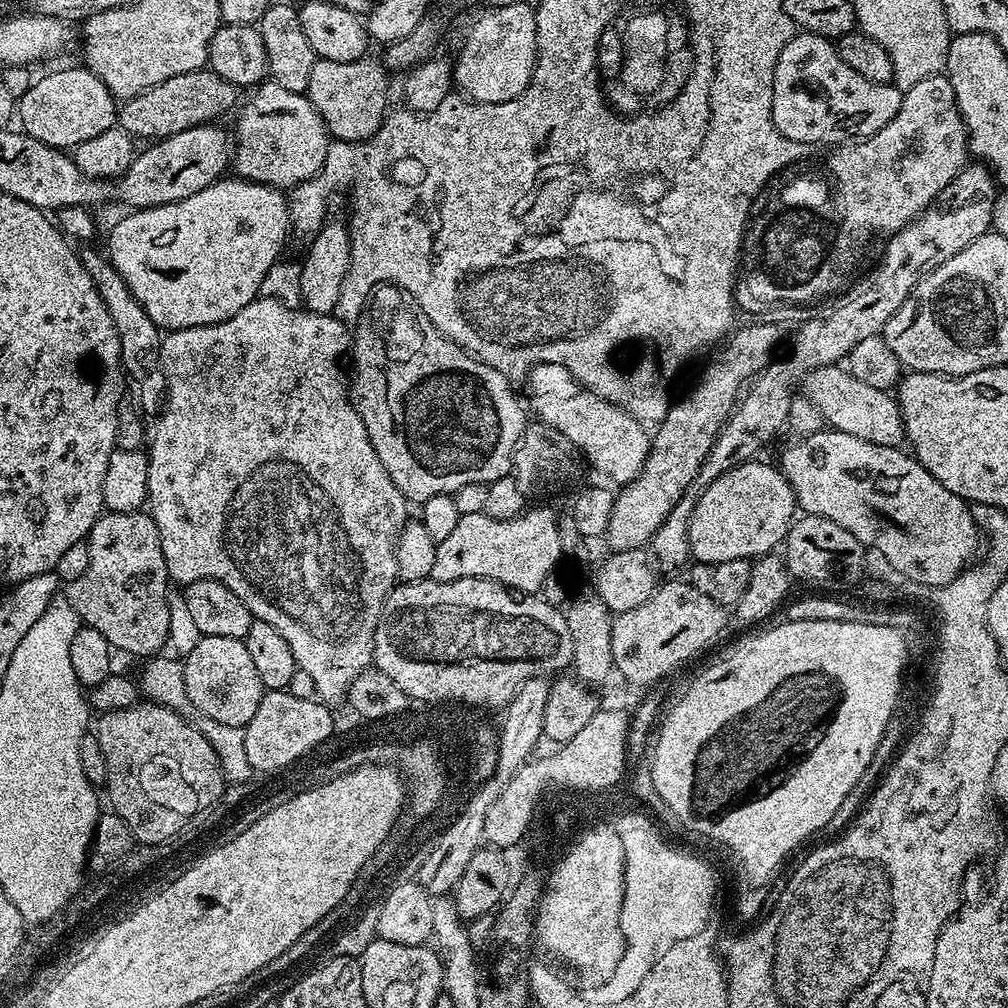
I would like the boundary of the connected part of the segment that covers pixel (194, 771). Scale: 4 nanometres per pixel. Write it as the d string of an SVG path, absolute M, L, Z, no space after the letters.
M137 702L129 708L115 708L99 713L94 720L94 734L102 755L106 757L108 782L106 793L111 811L123 820L140 844L167 844L198 814L215 809L225 795L226 781L218 762L218 754L206 737L174 710L161 704Z

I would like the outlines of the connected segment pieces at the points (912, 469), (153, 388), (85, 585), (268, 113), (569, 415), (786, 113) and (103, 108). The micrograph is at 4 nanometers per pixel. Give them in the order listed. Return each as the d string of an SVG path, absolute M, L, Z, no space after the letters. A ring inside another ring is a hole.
M821 430L794 443L798 444L790 445L781 454L778 467L794 490L801 513L838 522L838 526L850 530L865 549L880 550L893 573L901 572L906 579L925 584L931 590L943 588L973 563L976 547L982 544L982 533L974 522L971 507L958 494L946 490L915 456L899 447L874 446L874 442L862 442L862 438L854 438L854 434L835 430Z
M92 246L85 248L88 249L85 252L81 251L79 258L86 274L90 274L106 310L110 310L110 318L114 322L118 334L120 364L124 368L125 377L130 378L131 383L132 380L136 383L135 399L141 409L159 409L166 396L164 371L160 361L162 329L152 321L150 314L146 314L146 310L140 305L138 298L134 298L134 294L130 294L130 286L126 286L126 280L122 278L122 274L118 274L118 270L112 265L107 255L103 251L95 252Z
M144 510L139 512L110 512L105 511L94 522L94 526L88 532L86 537L86 545L88 544L88 561L84 564L84 569L73 578L67 581L66 599L70 607L76 611L79 623L81 625L93 628L99 632L103 632L106 642L112 645L113 649L129 652L132 656L148 656L144 658L152 658L157 655L156 652L161 647L167 645L168 635L170 634L170 606L168 605L168 597L170 595L170 581L168 579L168 571L166 570L166 558L162 554L162 546L160 545L160 535L158 534L158 526L154 522L154 518Z
M271 78L265 79L252 94L248 101L243 101L240 117L236 120L236 132L234 128L234 151L230 164L234 172L236 168L235 175L242 180L281 190L295 190L301 184L314 180L326 162L326 150L330 143L328 128L318 110L314 110L305 93L286 90L286 86Z
M538 364L528 376L528 396L541 421L570 438L583 459L593 464L616 486L628 484L642 470L648 457L649 433L625 410L594 394L561 364Z
M800 32L793 36L790 42L786 42L786 46L778 54L778 62L772 75L772 121L782 135L794 142L813 146L819 144L840 146L853 138L867 138L882 130L882 126L886 126L886 122L890 122L890 118L898 114L903 97L904 93L895 83L866 82L862 74L850 70L850 66L842 62L833 41L809 32Z
M86 66L79 67L64 68L46 74L26 89L21 98L19 95L16 116L18 120L20 118L19 125L28 136L46 142L52 148L68 150L86 142L87 139L94 138L97 134L102 134L103 130L115 127L118 111L115 97L110 94L109 88L97 75L94 75Z

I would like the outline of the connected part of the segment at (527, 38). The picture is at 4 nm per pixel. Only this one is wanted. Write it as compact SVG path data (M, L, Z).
M523 2L493 8L485 13L465 34L464 45L452 64L452 79L455 87L475 103L510 102L526 90L536 66L536 14Z

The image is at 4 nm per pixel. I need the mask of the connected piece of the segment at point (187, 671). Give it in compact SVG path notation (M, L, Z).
M201 636L198 646L183 657L182 663L186 694L190 694L190 702L194 702L202 714L214 718L214 722L222 722L222 726L239 728L254 718L266 689L262 678L258 678L258 669L250 659L250 650L246 650L243 640Z

